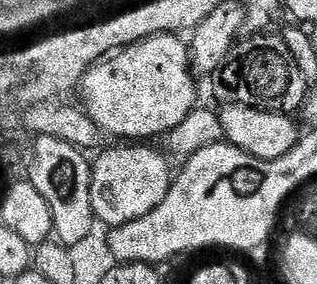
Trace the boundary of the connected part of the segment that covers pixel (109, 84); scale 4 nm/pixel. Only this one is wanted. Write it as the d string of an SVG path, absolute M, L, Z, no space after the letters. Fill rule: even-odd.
M178 34L144 38L85 69L80 104L107 137L119 136L122 142L150 142L153 136L165 137L194 111L198 96L194 89L196 77L190 70L187 41L182 39Z

